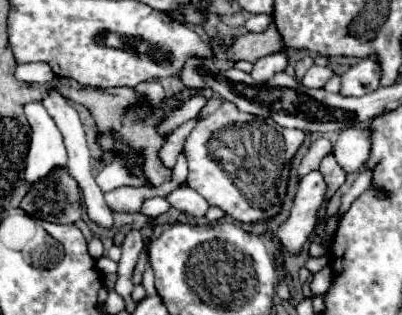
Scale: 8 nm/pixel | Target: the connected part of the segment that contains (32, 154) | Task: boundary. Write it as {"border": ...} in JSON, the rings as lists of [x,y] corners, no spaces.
{"border":[[[31,102],[25,106],[25,116],[31,126],[31,142],[25,166],[25,180],[29,184],[47,176],[49,170],[57,166],[65,166],[67,150],[57,130],[53,118],[49,118],[47,110],[41,102]]]}

